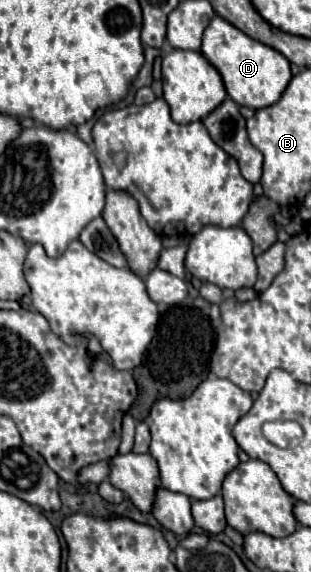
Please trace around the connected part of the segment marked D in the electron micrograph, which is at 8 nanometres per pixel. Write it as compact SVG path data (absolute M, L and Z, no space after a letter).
M215 17L205 29L201 53L209 59L211 65L219 69L225 81L227 95L237 105L245 105L249 109L263 109L263 107L277 103L277 99L281 99L285 87L289 85L293 77L291 65L285 59L285 55L281 55L269 45L263 45L251 39L249 35L245 35L243 31L239 31L237 27L233 27L229 21L221 17Z

